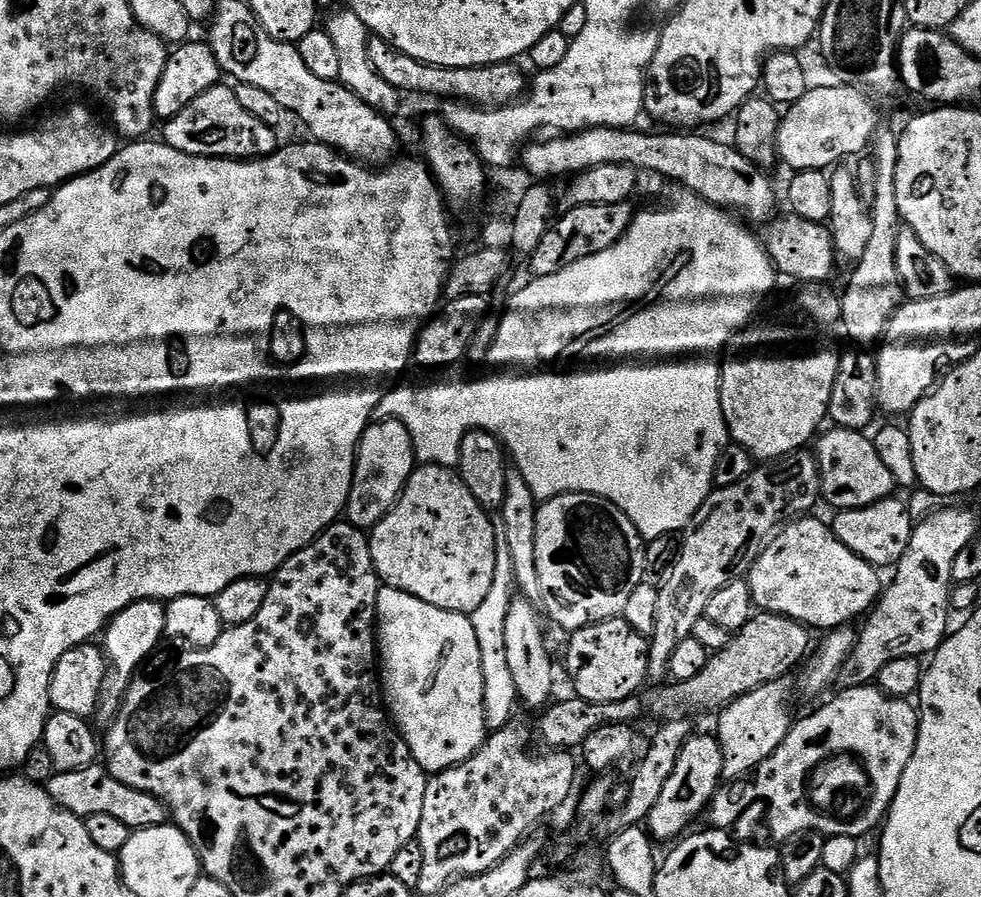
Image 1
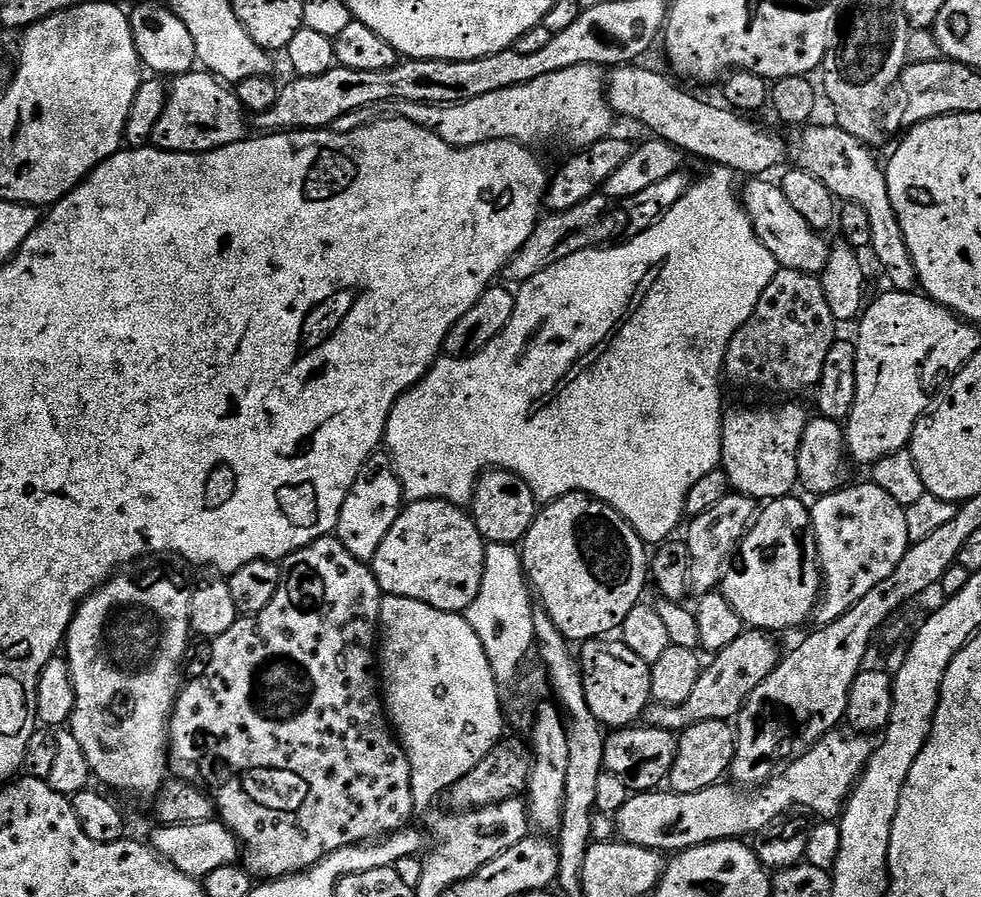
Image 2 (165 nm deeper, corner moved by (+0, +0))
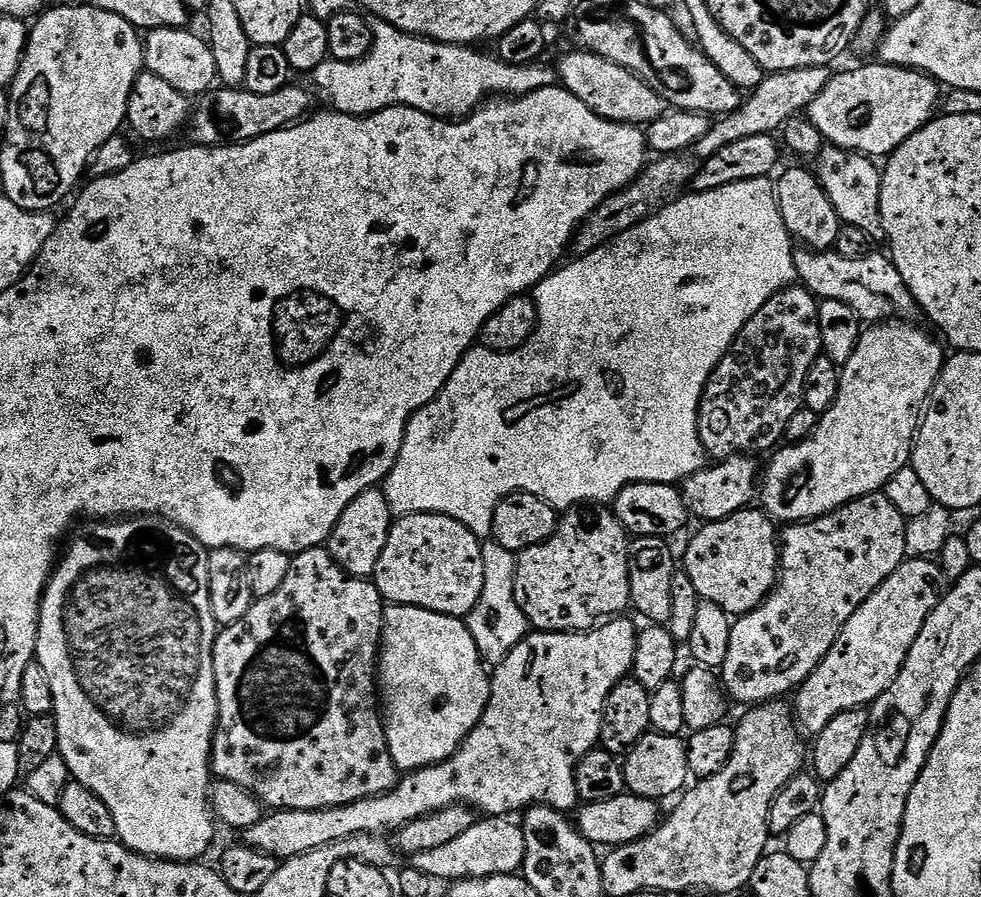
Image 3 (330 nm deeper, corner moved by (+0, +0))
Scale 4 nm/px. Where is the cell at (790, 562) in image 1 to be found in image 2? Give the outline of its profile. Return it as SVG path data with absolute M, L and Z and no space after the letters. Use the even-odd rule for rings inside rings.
M799 495L783 496L769 500L759 509L758 515L748 529L738 549L740 565L729 567L722 581L724 597L738 610L749 629L769 634L781 634L787 628L796 628L813 619L816 606L822 595L820 555L812 529L812 514L809 505L799 500Z

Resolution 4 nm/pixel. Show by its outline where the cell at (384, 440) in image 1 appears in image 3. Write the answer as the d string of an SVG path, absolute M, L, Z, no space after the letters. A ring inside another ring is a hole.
M379 487L358 494L346 510L342 510L342 518L338 518L336 529L328 536L326 547L338 562L343 572L361 578L375 577L378 558L382 558L382 550L386 550L386 538L390 538L390 530L394 523L394 513L388 500Z

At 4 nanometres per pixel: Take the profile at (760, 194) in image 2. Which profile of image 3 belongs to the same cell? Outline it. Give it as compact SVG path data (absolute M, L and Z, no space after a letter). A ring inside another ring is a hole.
M800 250L796 252L796 278L803 287L820 300L846 302L846 306L850 306L850 310L854 310L854 314L858 314L861 321L867 322L869 325L894 319L908 322L913 319L912 315L917 315L918 312L916 300L910 294L906 282L902 282L902 274L898 274L898 270L892 265L891 259L887 255L869 254L862 258L842 258L842 254L838 254L834 250L827 252Z

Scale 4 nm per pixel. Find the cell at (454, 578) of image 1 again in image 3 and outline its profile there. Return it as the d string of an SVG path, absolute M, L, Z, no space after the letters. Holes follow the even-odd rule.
M414 512L410 516L399 517L393 523L390 538L386 538L386 550L382 550L382 558L378 558L374 583L389 605L405 604L411 608L425 608L438 614L466 618L482 598L482 550L482 541L466 530L462 522L433 512Z

